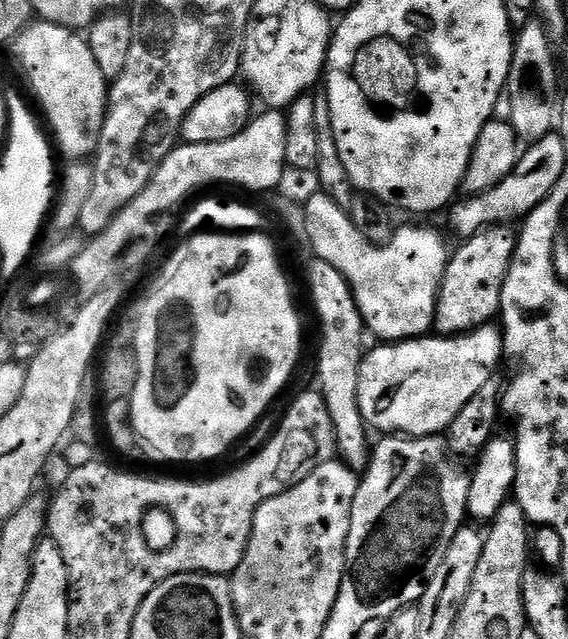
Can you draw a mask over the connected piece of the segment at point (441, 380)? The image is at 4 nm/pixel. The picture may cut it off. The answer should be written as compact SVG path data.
M484 324L481 328L475 328L472 332L465 332L458 336L441 336L439 334L425 334L419 338L410 340L402 340L399 342L384 342L376 348L372 353L370 351L363 357L358 374L357 388L357 406L360 407L361 416L364 423L369 429L377 428L380 434L399 434L401 436L440 436L447 433L450 422L454 422L454 418L458 418L458 410L462 410L462 406L466 406L466 402L470 402L470 398L474 398L474 394L478 394L478 390L482 390L482 386L486 386L486 382L493 379L496 367L499 366L500 360L504 356L504 337L499 327L492 324Z

